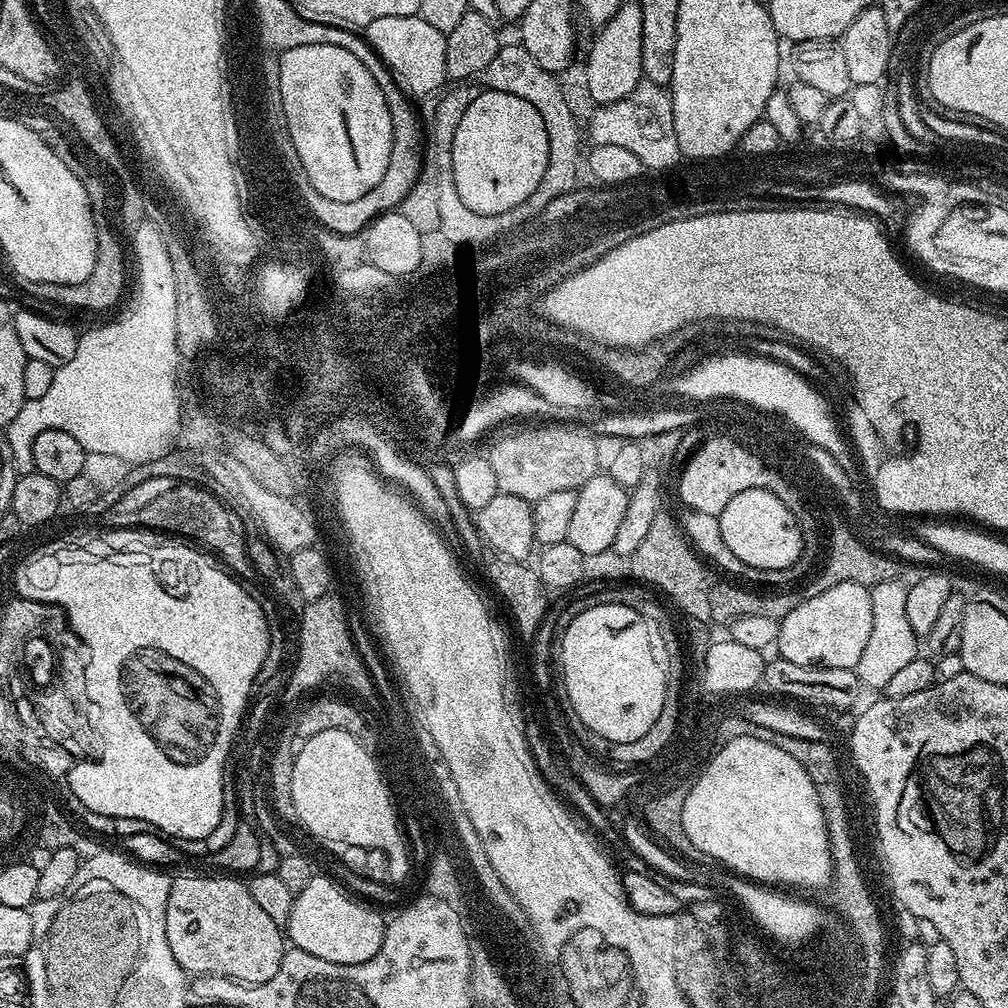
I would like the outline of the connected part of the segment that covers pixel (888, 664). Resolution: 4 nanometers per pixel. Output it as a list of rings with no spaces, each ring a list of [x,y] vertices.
[[[899,579],[876,584],[870,590],[870,610],[874,614],[874,622],[870,626],[870,638],[866,641],[866,650],[862,650],[862,658],[858,658],[855,674],[865,689],[883,690],[890,677],[906,662],[918,655],[918,637],[910,630],[910,622],[906,622],[907,587]]]

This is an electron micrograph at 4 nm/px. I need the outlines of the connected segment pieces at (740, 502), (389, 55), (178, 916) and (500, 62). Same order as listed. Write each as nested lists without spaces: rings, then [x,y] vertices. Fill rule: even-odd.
[[[742,490],[726,502],[726,510],[719,515],[722,538],[730,546],[731,553],[746,566],[760,570],[782,570],[790,568],[801,559],[804,540],[800,537],[798,519],[774,494],[766,490]]]
[[[421,16],[377,18],[366,29],[366,39],[396,79],[398,87],[407,92],[409,97],[428,96],[436,91],[439,93],[439,88],[446,84],[448,37],[445,33],[434,30],[434,26],[430,26],[430,22],[426,22]]]
[[[216,874],[220,876],[176,876],[172,881],[172,889],[168,895],[166,902],[166,942],[170,942],[170,951],[174,953],[174,958],[178,962],[178,966],[182,966],[185,973],[192,976],[205,976],[206,974],[219,974],[231,980],[237,980],[239,984],[261,984],[262,982],[270,982],[270,978],[274,978],[274,974],[278,974],[278,966],[282,966],[282,958],[286,951],[286,936],[282,931],[281,925],[275,924],[274,921],[263,912],[254,898],[250,898],[250,890],[247,883],[243,879],[233,878],[228,874]]]
[[[519,42],[505,43],[500,47],[498,54],[494,54],[490,66],[486,66],[486,70],[482,73],[483,80],[485,89],[526,98],[526,102],[530,102],[530,106],[534,106],[534,110],[542,114],[542,122],[546,122],[546,134],[550,141],[548,172],[542,174],[542,181],[538,184],[537,190],[534,190],[530,198],[520,205],[520,219],[514,224],[514,229],[518,230],[529,225],[532,220],[534,222],[539,219],[541,212],[552,200],[577,187],[576,179],[580,176],[580,166],[582,170],[582,152],[580,156],[579,144],[580,136],[582,140],[582,124],[581,121],[580,124],[576,121],[563,86],[556,81],[559,79],[553,73],[542,70],[542,66],[534,62],[530,50],[526,50]]]

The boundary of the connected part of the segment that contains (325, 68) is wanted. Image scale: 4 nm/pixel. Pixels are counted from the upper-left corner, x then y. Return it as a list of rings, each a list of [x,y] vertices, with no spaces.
[[[295,44],[279,53],[282,107],[290,138],[314,190],[334,202],[354,202],[386,174],[392,123],[374,74],[342,46]]]

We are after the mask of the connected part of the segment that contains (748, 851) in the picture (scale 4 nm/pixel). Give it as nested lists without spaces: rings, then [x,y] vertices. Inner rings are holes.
[[[735,740],[727,750],[722,750],[721,756],[714,758],[714,762],[706,770],[704,780],[698,781],[697,788],[688,795],[688,808],[684,817],[688,823],[690,842],[698,850],[704,852],[705,857],[709,860],[722,858],[725,869],[741,869],[744,873],[749,874],[750,878],[758,878],[779,886],[793,884],[796,888],[820,888],[824,883],[827,885],[833,879],[831,842],[828,840],[827,822],[824,820],[823,810],[820,808],[816,785],[803,769],[801,762],[778,749],[777,746],[771,745],[770,742]]]

